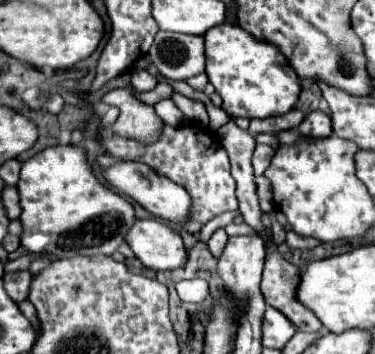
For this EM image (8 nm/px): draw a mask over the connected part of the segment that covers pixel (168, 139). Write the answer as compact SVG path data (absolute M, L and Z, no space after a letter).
M163 125L159 139L151 145L143 145L137 139L125 139L115 133L109 137L103 137L99 129L97 141L113 157L121 161L127 159L127 161L147 163L157 175L163 175L173 183L183 185L191 195L191 211L189 211L189 217L181 223L181 227L189 233L199 233L199 229L215 215L237 209L235 179L231 179L231 173L229 173L227 151L221 147L215 133L213 131L209 133L209 129L203 129L199 125L195 125L195 129L179 129L179 127Z

